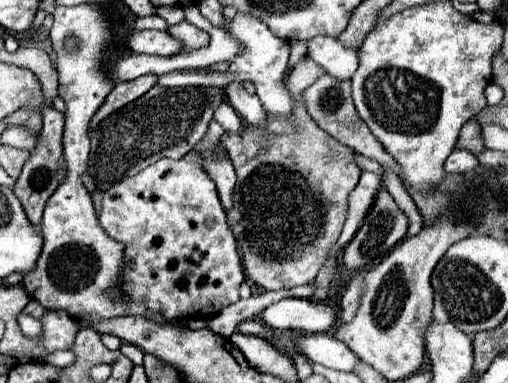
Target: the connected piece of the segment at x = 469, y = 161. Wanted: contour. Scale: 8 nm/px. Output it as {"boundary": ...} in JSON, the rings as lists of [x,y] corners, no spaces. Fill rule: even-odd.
{"boundary":[[[455,149],[447,161],[445,161],[445,171],[449,175],[457,175],[457,173],[467,173],[471,171],[473,167],[477,167],[477,159],[471,151],[465,151],[465,149]]]}

